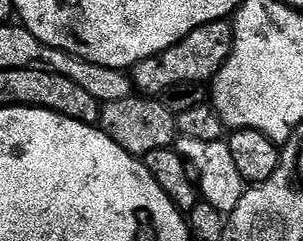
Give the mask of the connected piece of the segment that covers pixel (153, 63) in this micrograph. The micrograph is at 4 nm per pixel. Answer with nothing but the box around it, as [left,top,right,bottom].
[129,20,235,98]

